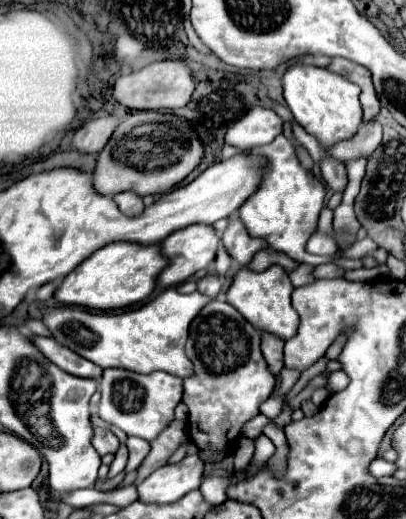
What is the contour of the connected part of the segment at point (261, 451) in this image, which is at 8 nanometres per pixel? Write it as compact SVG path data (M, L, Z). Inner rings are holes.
M265 435L257 437L257 439L255 439L255 455L253 455L251 463L243 469L245 479L249 479L249 477L257 475L257 473L265 467L265 463L269 461L269 457L271 457L273 453L275 453L275 445L271 443L271 439L269 439L269 437L265 437Z

